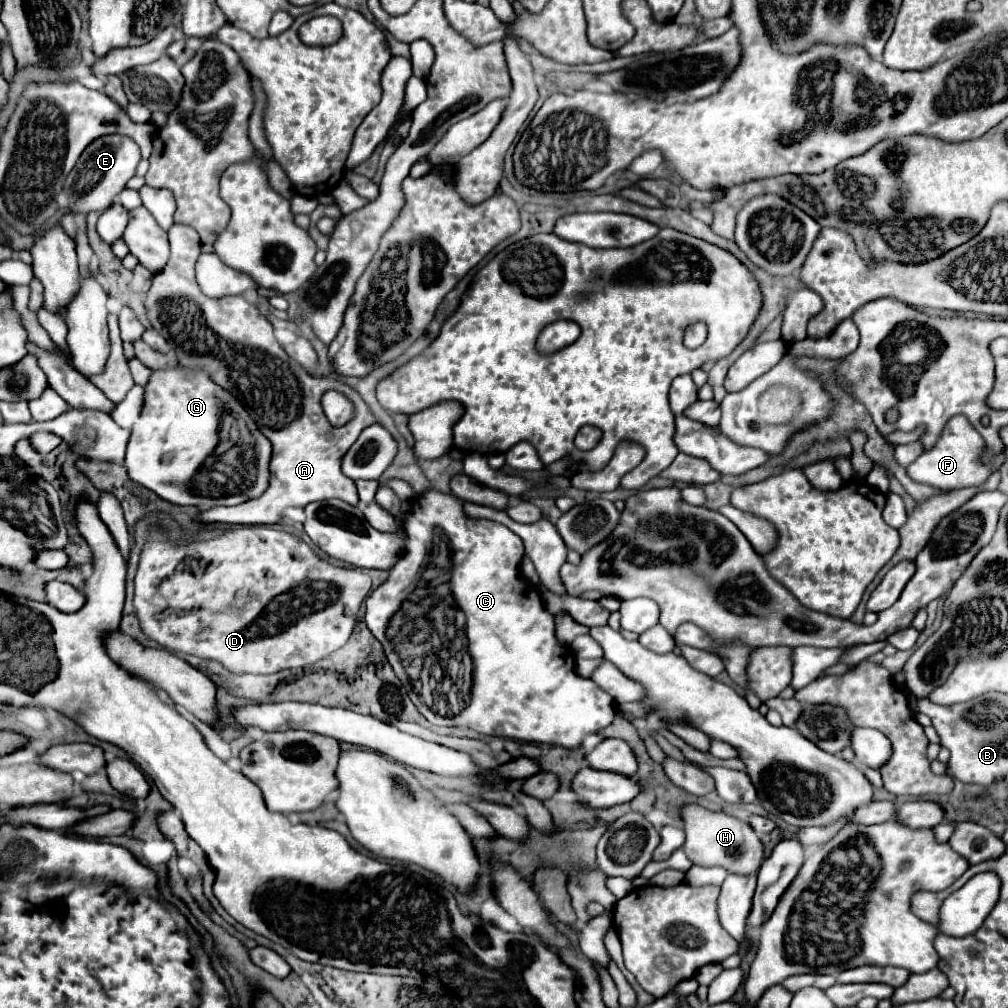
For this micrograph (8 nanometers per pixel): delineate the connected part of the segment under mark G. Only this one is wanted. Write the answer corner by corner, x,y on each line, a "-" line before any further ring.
167,369
153,373
145,387
145,405
127,445
125,467
135,483
157,493
175,505
195,505
201,511
211,507
239,505
259,497
271,479
271,443
257,429
241,403
225,389
219,389
205,373
195,369

